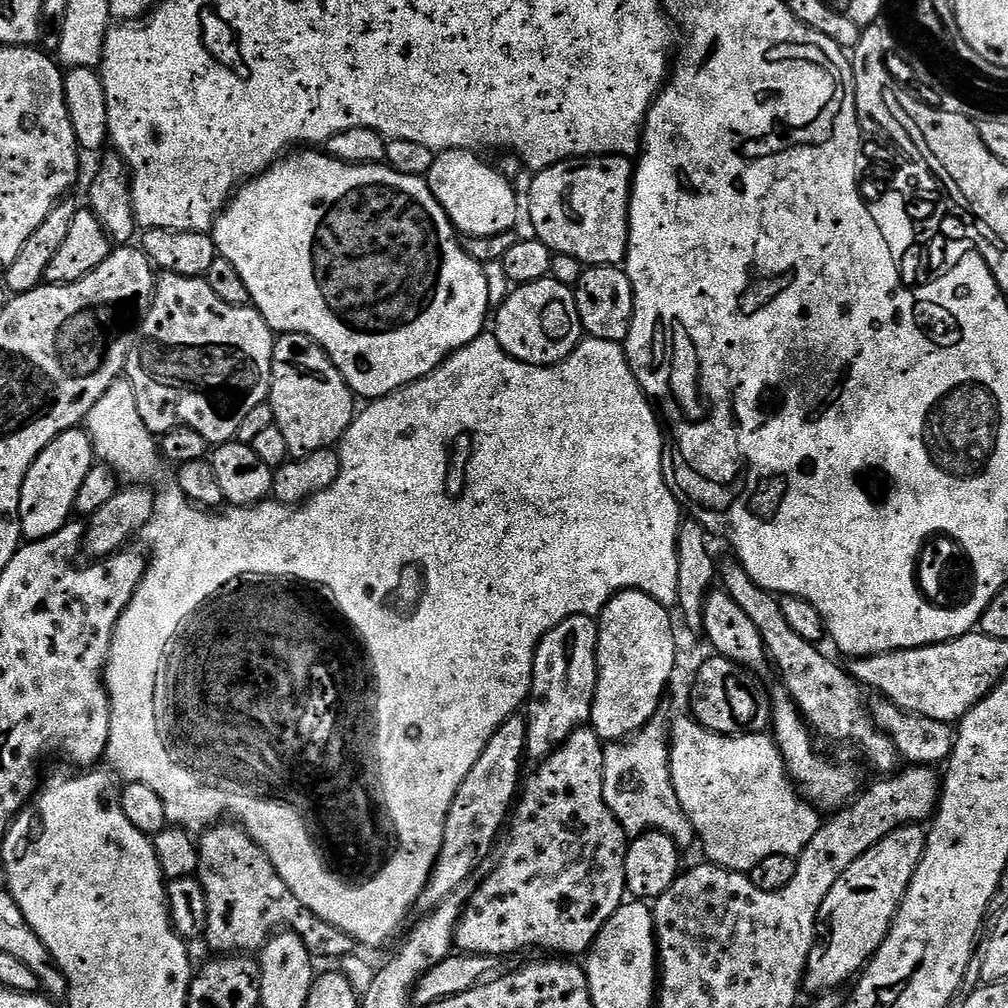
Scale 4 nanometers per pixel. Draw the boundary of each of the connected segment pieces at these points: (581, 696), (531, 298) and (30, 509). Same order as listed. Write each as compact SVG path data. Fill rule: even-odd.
M571 616L566 618L554 630L550 630L540 640L534 658L532 671L532 695L526 704L528 722L527 759L539 762L546 759L556 748L561 748L574 734L574 730L585 727L592 718L592 703L596 697L596 679L598 678L598 634L600 625L590 616Z
M551 278L522 284L513 287L511 291L512 293L501 302L500 309L497 312L495 309L494 312L494 324L496 320L494 335L496 341L502 346L502 350L506 350L523 364L560 364L580 345L585 335L582 322L578 318L575 291Z
M80 426L58 434L58 438L38 454L22 482L20 495L20 530L25 541L53 536L70 523L76 512L78 492L93 465L92 439Z

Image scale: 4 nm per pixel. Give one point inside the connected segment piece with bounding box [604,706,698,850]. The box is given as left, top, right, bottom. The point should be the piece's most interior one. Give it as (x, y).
(638, 787)

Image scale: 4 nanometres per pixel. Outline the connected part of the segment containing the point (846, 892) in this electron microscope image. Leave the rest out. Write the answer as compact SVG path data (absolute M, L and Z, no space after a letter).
M905 824L846 866L846 874L830 886L830 894L826 894L822 910L818 910L816 941L804 971L802 988L805 993L835 993L840 990L836 988L842 987L847 980L855 981L868 967L872 955L882 946L900 903L904 901L906 890L924 856L925 843L923 827Z

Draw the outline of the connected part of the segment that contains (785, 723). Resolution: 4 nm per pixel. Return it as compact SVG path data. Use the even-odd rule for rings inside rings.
M786 687L778 688L777 692L771 693L770 732L780 747L784 764L788 767L789 777L792 783L798 786L803 799L819 809L821 813L839 813L861 791L860 776L850 765L839 764L828 756L820 756L819 750L816 749L817 741L814 739L814 733L809 728L808 721L804 719L803 713L800 712L800 707L792 700L792 695Z

